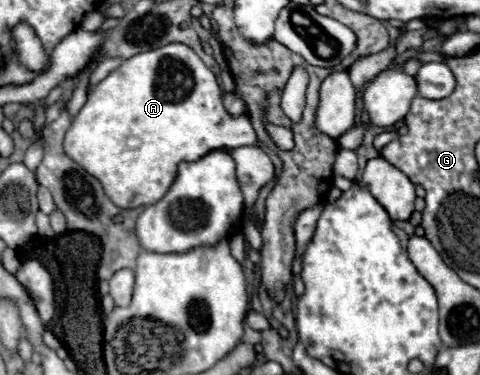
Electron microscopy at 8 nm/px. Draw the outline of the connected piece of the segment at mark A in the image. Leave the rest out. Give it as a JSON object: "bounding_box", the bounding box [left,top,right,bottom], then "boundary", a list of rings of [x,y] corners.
{"bounding_box":[64,43,256,209],"boundary":[[[170,43],[160,49],[138,53],[126,59],[106,79],[88,91],[88,99],[80,113],[74,117],[66,139],[64,151],[86,173],[96,177],[104,193],[120,209],[146,207],[164,197],[176,177],[180,161],[196,161],[214,149],[236,149],[242,145],[256,145],[256,133],[246,115],[232,117],[222,103],[222,91],[214,73],[202,59],[182,43]]]}

